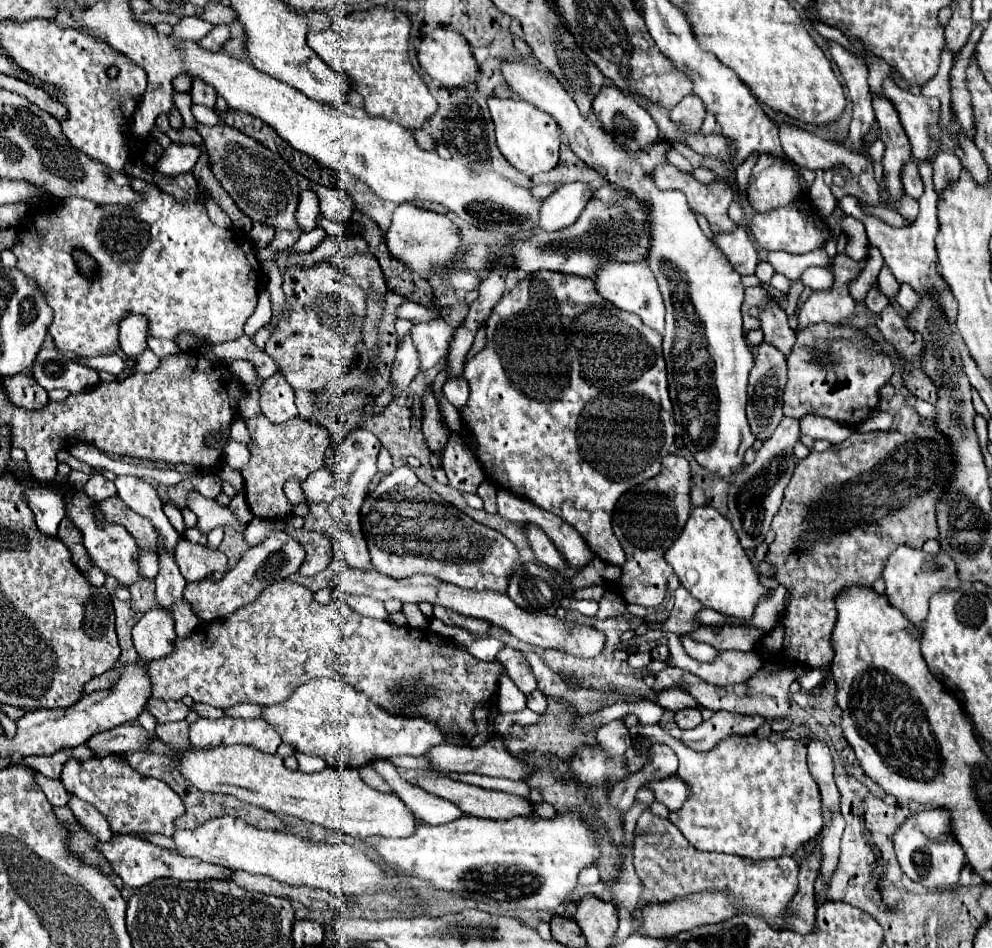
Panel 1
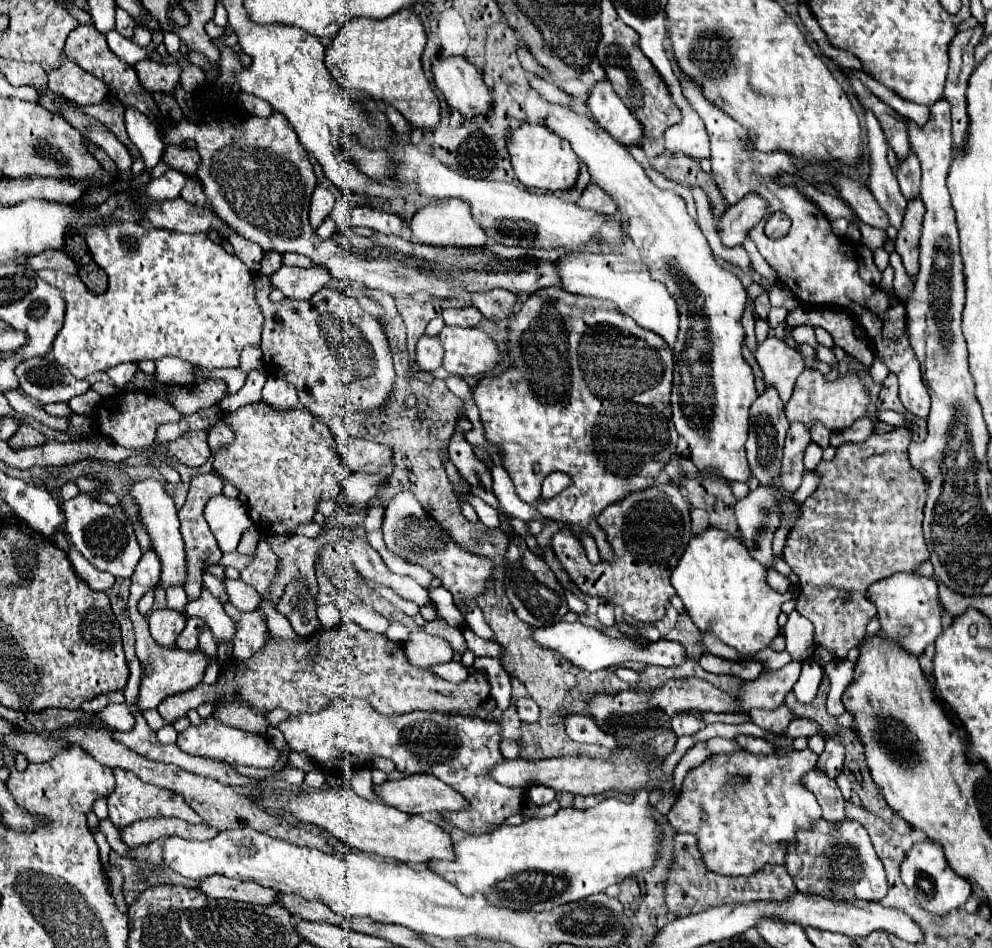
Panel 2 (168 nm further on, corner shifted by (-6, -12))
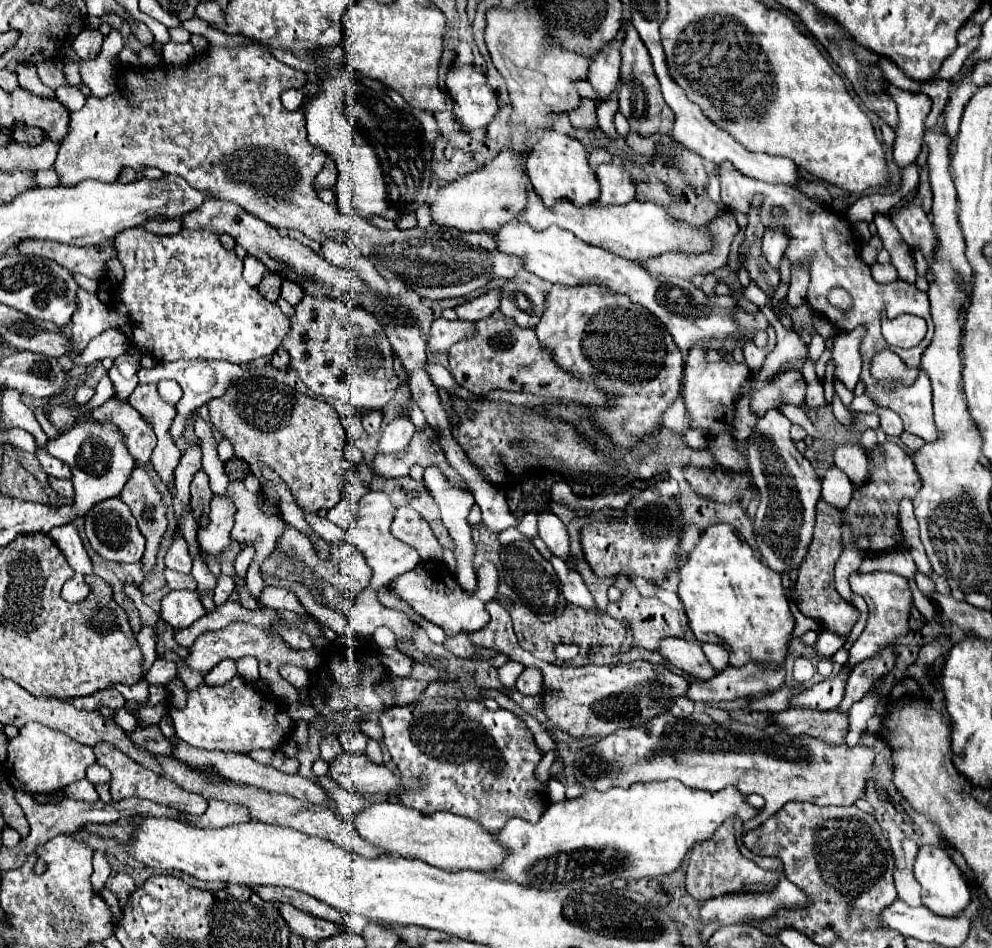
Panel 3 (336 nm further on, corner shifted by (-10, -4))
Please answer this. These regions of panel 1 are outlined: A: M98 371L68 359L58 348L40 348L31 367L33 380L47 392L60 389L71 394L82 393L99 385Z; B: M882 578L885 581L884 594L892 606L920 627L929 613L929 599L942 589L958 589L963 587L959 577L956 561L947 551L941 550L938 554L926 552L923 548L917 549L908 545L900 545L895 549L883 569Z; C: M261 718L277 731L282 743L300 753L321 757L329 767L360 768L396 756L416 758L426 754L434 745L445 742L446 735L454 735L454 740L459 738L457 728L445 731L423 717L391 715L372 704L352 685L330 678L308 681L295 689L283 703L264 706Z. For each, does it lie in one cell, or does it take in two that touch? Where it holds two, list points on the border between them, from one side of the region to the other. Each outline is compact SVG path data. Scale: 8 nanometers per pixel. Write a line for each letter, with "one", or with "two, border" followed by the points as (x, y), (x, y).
A: one
B: one
C: one

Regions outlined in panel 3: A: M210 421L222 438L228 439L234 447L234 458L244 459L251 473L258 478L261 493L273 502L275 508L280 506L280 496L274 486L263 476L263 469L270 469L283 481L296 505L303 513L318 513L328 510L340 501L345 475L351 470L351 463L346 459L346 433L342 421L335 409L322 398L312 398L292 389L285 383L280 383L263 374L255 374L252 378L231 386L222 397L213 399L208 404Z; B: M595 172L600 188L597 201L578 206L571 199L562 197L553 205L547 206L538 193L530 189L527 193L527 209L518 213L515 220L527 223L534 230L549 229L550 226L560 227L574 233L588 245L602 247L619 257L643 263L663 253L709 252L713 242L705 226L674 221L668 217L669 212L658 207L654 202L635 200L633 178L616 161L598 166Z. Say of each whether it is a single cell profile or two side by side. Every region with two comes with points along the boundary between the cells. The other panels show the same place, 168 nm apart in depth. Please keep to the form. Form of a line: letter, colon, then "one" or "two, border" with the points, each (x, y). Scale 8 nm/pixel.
A: one
B: two, border (634, 200), (623, 204), (603, 205), (594, 203)

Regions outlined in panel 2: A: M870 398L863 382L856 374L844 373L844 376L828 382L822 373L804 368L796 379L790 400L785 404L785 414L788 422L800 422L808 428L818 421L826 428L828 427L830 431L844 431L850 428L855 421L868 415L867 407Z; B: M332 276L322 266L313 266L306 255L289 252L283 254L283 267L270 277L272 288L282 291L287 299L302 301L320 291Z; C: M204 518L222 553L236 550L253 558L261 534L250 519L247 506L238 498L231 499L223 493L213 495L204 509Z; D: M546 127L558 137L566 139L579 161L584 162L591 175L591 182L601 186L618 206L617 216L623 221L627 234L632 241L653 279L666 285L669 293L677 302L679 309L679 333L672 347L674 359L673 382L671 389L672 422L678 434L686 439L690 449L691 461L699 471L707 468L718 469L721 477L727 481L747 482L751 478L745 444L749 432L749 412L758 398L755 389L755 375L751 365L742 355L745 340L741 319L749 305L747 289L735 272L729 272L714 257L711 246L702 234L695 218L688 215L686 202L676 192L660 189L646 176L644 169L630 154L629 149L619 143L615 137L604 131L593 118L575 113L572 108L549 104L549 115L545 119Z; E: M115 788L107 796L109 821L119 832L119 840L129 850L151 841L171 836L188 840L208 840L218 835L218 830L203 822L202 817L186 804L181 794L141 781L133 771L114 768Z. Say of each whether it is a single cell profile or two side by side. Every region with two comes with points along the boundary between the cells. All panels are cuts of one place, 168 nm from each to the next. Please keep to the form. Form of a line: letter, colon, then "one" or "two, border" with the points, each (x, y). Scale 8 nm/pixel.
A: one
B: two, border (283, 265), (298, 266), (312, 266)
C: two, border (253, 524), (241, 535), (235, 549)
D: one
E: two, border (203, 822), (198, 824), (189, 823), (173, 816), (142, 817), (118, 828)

